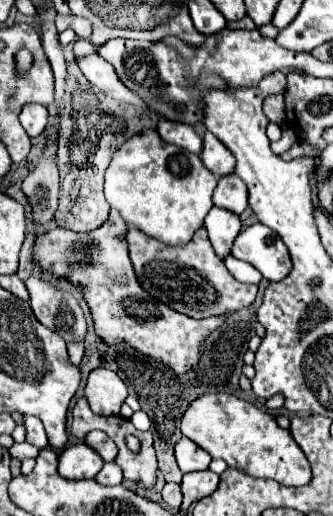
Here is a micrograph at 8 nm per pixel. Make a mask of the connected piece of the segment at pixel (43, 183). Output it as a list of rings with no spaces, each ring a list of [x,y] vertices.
[[[51,133],[45,157],[39,161],[37,169],[31,171],[29,177],[23,181],[23,193],[33,205],[35,221],[45,223],[53,219],[59,195],[59,171],[55,165],[55,133]]]

